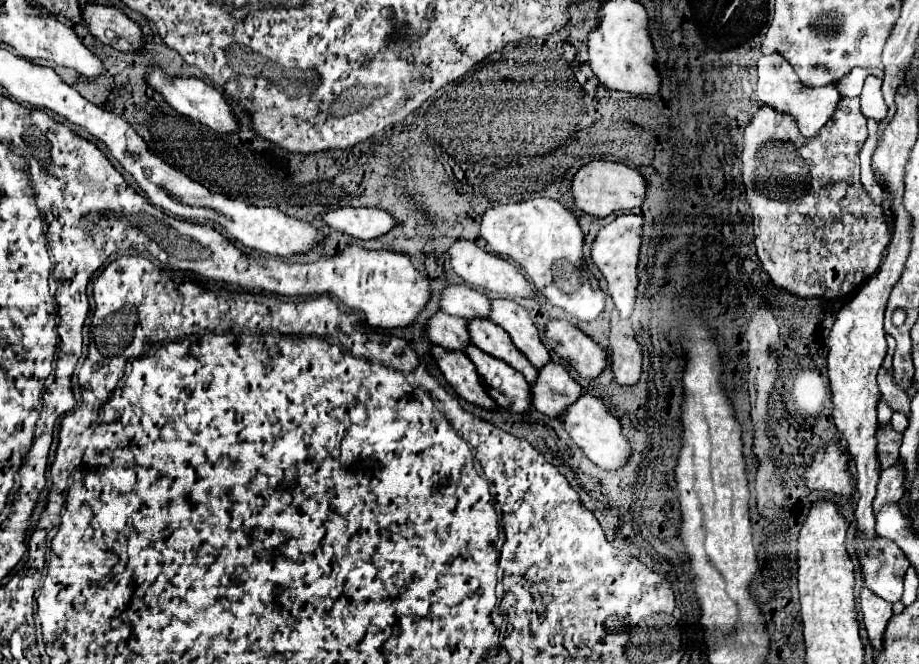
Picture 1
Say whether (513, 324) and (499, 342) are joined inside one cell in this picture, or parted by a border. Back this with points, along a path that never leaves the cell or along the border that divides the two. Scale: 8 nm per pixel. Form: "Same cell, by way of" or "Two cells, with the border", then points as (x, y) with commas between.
Two cells, with the border (490, 319), (493, 323), (505, 329), (515, 347), (527, 357), (536, 369)

